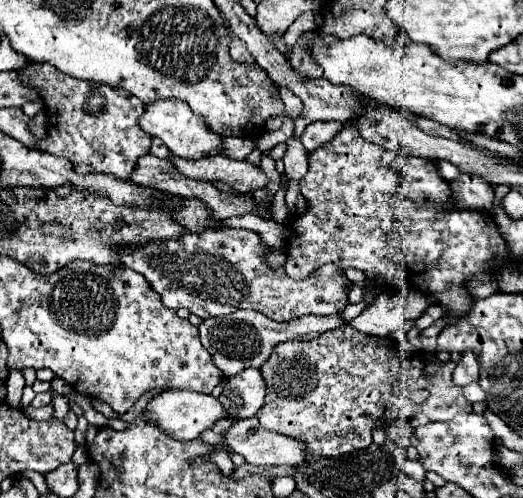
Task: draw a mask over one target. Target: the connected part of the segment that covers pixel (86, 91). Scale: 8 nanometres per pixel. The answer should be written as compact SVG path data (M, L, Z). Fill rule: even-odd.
M33 62L33 64L27 64L23 70L19 70L19 74L25 84L31 84L43 96L45 114L47 114L47 122L49 122L47 136L29 148L71 160L79 174L101 172L101 174L115 174L117 178L123 178L123 180L127 180L131 176L131 172L137 164L137 158L141 158L143 154L149 154L151 136L139 128L139 116L143 114L145 104L139 98L131 96L127 90L71 78L71 76L55 70L51 64Z

